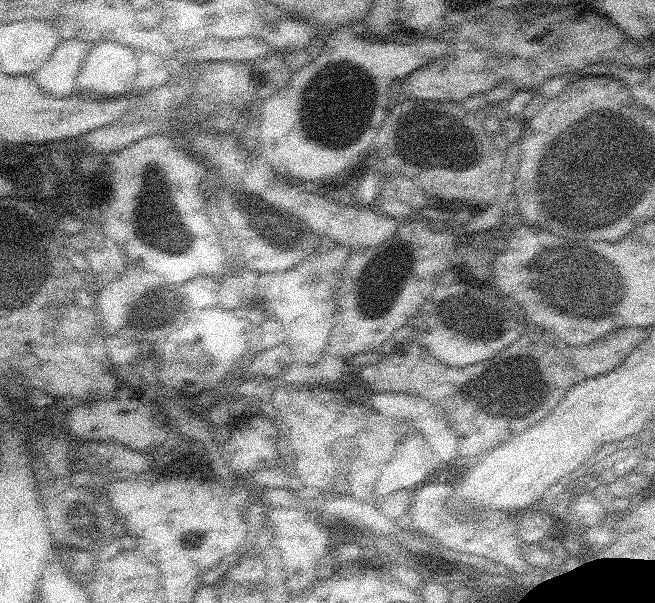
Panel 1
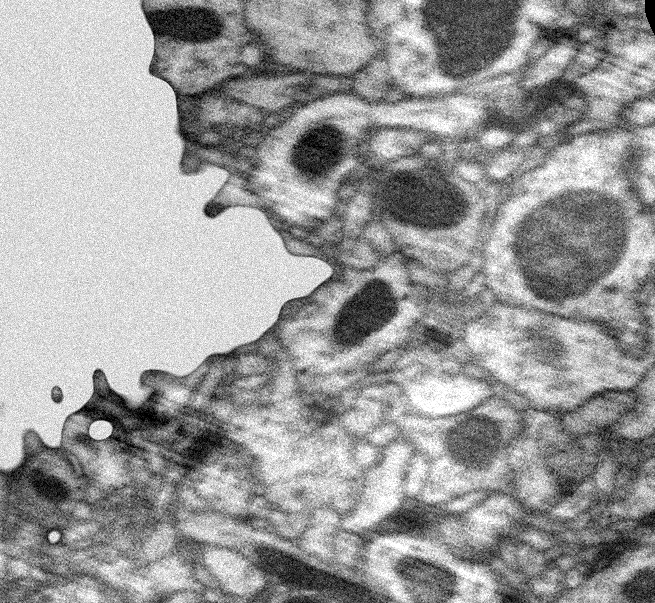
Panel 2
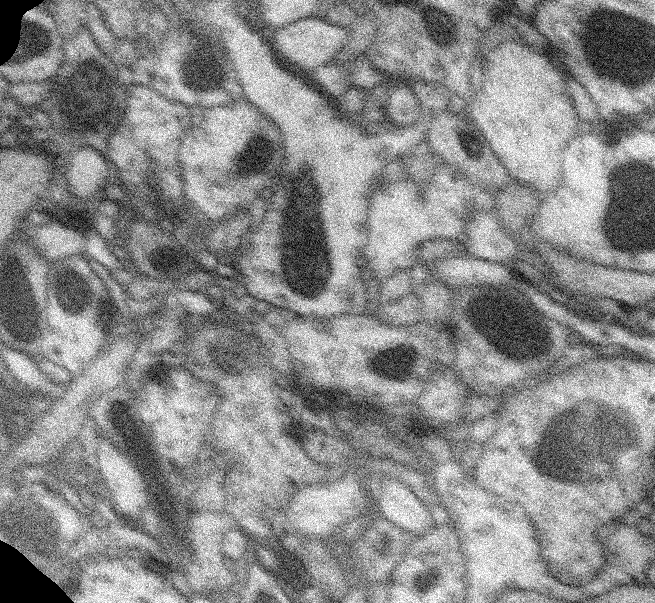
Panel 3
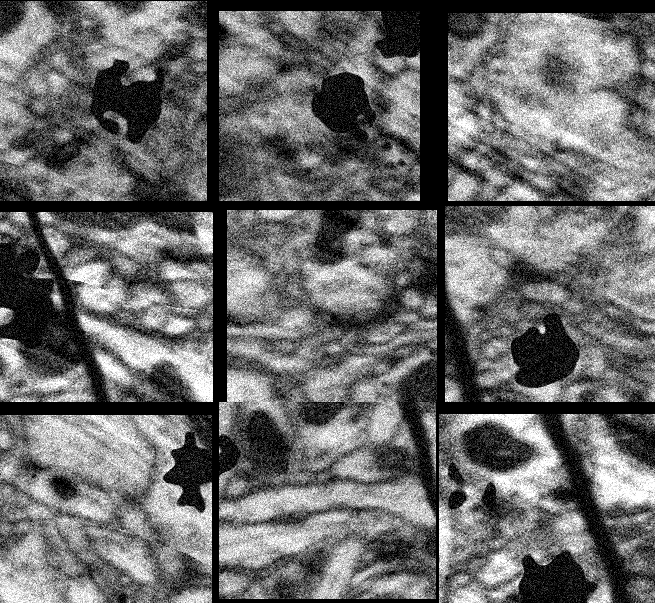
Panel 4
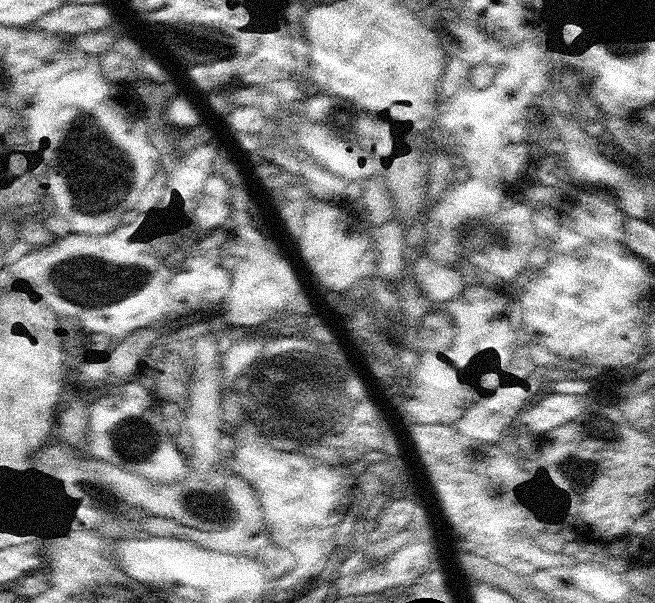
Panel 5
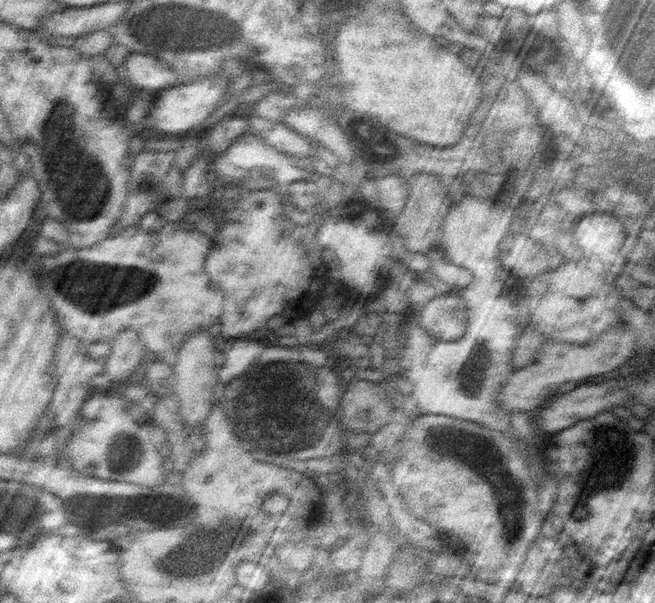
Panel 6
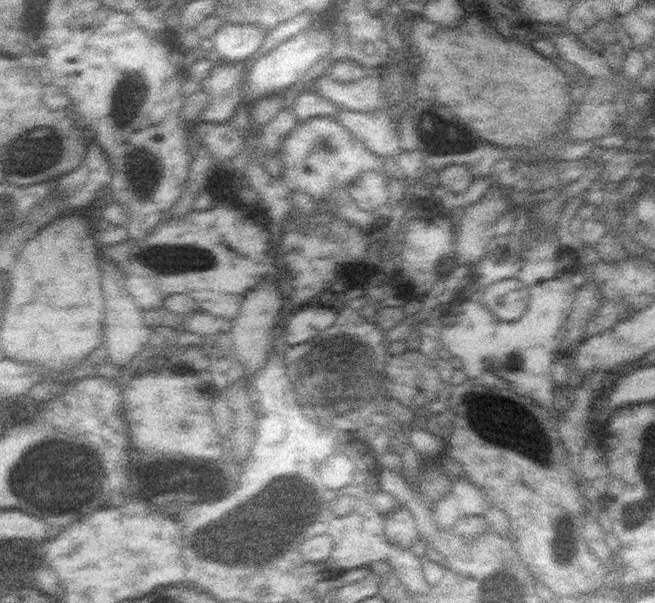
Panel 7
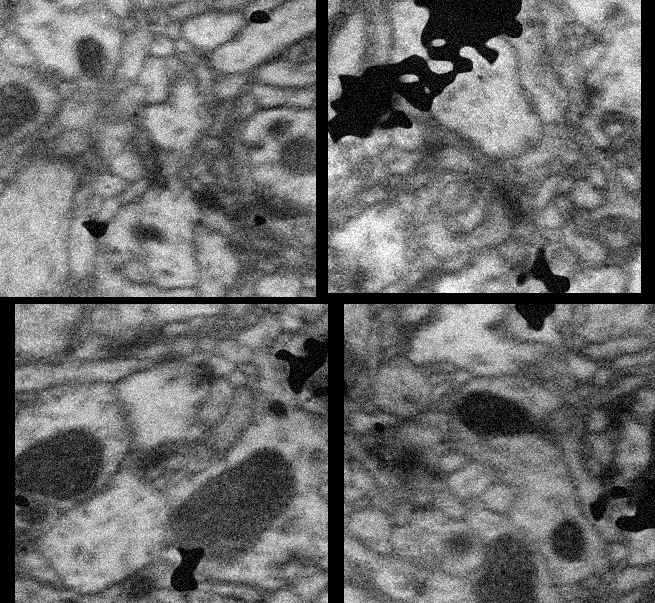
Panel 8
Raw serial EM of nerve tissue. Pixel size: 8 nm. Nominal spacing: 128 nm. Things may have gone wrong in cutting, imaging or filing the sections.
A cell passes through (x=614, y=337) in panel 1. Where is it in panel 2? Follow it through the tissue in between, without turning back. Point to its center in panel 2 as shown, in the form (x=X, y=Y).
(x=603, y=410)

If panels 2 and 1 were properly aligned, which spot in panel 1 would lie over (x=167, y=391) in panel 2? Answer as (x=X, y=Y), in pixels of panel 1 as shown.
(x=203, y=355)

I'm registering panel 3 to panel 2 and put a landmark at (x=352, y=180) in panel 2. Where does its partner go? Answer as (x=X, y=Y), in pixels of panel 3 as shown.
(x=447, y=255)

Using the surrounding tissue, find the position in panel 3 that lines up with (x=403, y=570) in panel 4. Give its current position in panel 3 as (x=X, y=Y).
(x=75, y=501)

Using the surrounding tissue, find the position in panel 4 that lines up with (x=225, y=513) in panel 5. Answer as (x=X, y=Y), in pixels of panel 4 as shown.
(x=387, y=460)

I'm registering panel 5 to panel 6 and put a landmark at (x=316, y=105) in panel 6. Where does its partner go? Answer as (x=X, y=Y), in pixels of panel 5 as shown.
(x=294, y=104)

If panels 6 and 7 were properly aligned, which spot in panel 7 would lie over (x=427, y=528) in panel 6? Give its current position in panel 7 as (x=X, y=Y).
(x=484, y=509)

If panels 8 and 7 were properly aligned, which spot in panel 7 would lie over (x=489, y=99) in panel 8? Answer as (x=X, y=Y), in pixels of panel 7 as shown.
(x=540, y=130)

